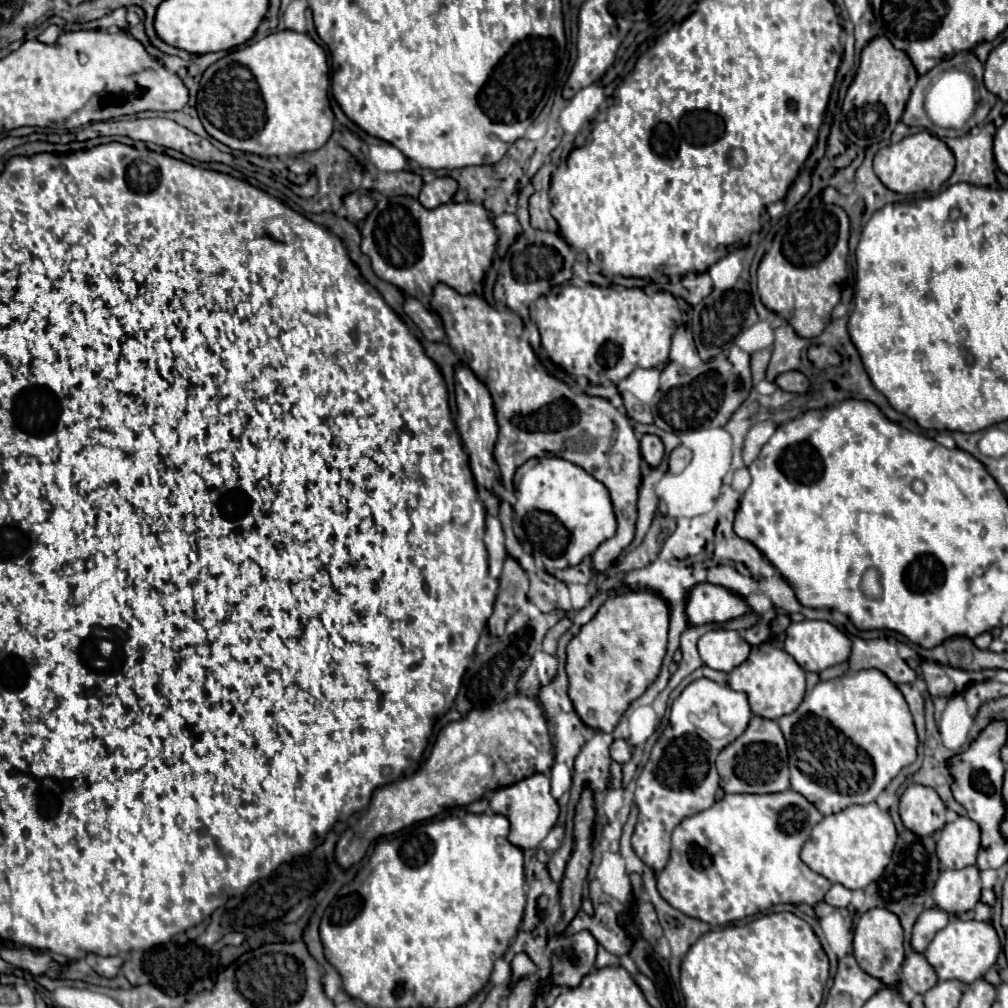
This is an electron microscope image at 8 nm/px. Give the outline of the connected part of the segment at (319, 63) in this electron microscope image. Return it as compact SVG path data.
M276 31L264 37L262 41L236 49L226 57L222 57L220 61L216 61L214 65L210 65L200 81L196 109L208 135L218 139L220 143L262 157L272 157L272 155L290 157L304 151L320 149L330 139L334 131L334 113L330 109L328 87L330 87L330 69L326 51L306 33Z

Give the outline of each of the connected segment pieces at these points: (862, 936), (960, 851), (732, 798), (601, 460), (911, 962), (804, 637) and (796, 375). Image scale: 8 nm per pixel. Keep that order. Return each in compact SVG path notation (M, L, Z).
M876 907L866 911L854 931L854 957L866 973L880 979L884 985L900 987L898 969L904 963L904 931L900 919L894 913L888 913L888 909Z
M970 817L946 823L938 835L936 855L940 869L964 869L976 863L980 849L980 827Z
M788 789L770 795L724 795L710 809L686 817L672 831L672 855L664 871L656 875L660 895L678 911L710 923L726 925L748 915L764 913L778 903L816 905L830 889L830 881L804 865L800 859L802 843L824 815L800 793Z
M444 283L434 287L430 305L444 323L452 351L474 371L492 395L498 423L494 457L500 467L502 485L512 491L514 473L524 461L552 453L584 467L592 477L606 485L614 503L618 531L592 553L592 567L596 573L608 571L618 555L630 545L636 531L642 455L628 417L624 417L608 399L584 393L576 395L566 383L544 373L530 343L522 339L522 319L510 309L498 311L482 297L474 293L460 295Z
M912 951L906 957L902 977L904 977L904 983L916 993L926 993L938 983L936 971L932 969L932 965L928 965L928 959L924 957L924 953L916 953L916 951Z
M804 619L800 623L790 623L788 629L786 629L786 641L784 641L784 651L790 653L796 663L806 669L806 671L824 671L832 665L838 665L842 661L848 659L848 653L850 653L850 647L852 647L852 641L838 629L834 627L832 623L828 621L810 621L810 619Z
M788 371L788 373L782 373L778 379L776 379L776 385L784 391L792 391L792 393L806 393L810 389L810 379L800 373L800 371Z

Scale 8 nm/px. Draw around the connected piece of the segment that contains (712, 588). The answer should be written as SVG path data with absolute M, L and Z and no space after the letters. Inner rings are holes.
M700 583L688 591L686 617L694 625L704 625L714 621L722 623L740 617L746 611L748 611L746 601L720 585Z

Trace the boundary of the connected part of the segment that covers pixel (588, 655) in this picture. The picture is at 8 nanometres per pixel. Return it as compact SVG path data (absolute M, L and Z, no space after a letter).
M628 589L608 597L594 619L566 647L568 695L580 719L592 727L612 733L628 705L638 699L658 677L666 655L670 609L652 591Z

